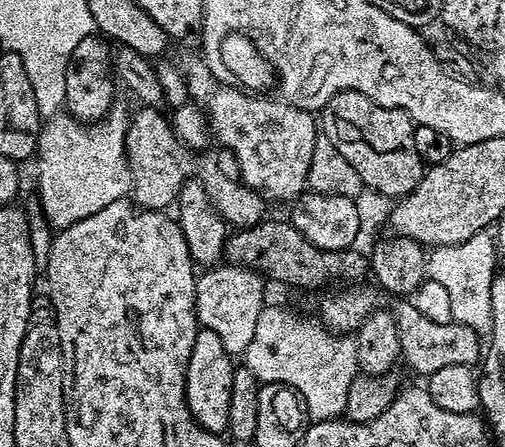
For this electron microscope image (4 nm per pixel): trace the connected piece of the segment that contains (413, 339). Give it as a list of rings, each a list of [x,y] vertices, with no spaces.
[[[409,302],[400,304],[403,305],[397,310],[394,309],[393,312],[399,331],[399,354],[402,363],[407,363],[413,371],[420,372],[420,377],[431,376],[445,366],[465,366],[466,364],[475,366],[480,363],[480,333],[467,325],[456,322],[449,324],[432,322],[430,318],[425,318],[425,314],[417,311],[417,306],[413,306]]]

